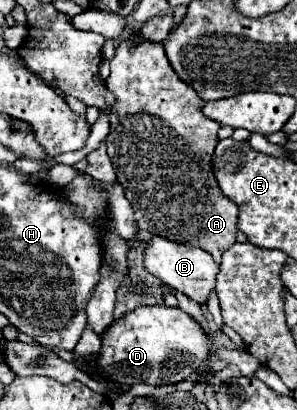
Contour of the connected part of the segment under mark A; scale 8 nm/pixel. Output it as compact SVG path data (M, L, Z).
M135 30L117 46L117 52L111 58L111 76L105 84L115 96L115 104L109 112L111 132L107 136L107 150L109 158L113 160L117 180L125 188L125 198L135 210L139 228L175 242L201 246L203 250L211 252L219 264L221 254L235 244L239 214L237 204L221 194L211 170L211 154L219 140L219 124L203 116L203 100L199 100L197 92L189 84L175 76L163 42L141 40L137 38Z

